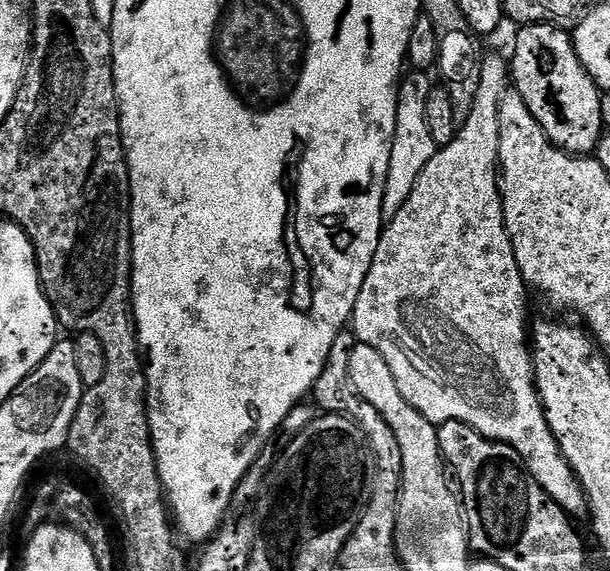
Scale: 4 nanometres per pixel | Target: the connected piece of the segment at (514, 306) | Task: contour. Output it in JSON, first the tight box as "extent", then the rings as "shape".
{"extent":[351,56,587,513],"shape":[[[501,56],[484,57],[481,60],[481,77],[479,78],[479,90],[475,94],[475,106],[471,106],[471,114],[467,114],[467,122],[457,129],[457,136],[449,144],[438,147],[437,152],[423,166],[419,174],[419,182],[415,182],[415,190],[411,190],[411,198],[403,202],[403,206],[395,214],[393,220],[384,225],[381,233],[381,241],[377,247],[377,253],[373,259],[371,270],[367,270],[367,278],[363,282],[363,290],[359,290],[359,298],[355,302],[351,331],[362,344],[370,344],[391,366],[391,374],[395,374],[395,382],[399,386],[399,394],[427,418],[427,422],[435,425],[443,425],[452,420],[463,422],[474,428],[479,434],[483,434],[488,440],[498,440],[501,444],[511,446],[525,459],[525,469],[533,475],[535,482],[549,495],[553,501],[565,511],[584,513],[587,508],[585,490],[577,480],[577,475],[569,463],[565,461],[565,455],[561,447],[557,445],[557,439],[553,436],[551,426],[545,417],[545,407],[541,404],[541,398],[533,375],[533,353],[531,351],[531,324],[529,320],[529,304],[525,301],[527,285],[521,276],[519,262],[515,262],[515,250],[511,238],[507,234],[505,215],[501,205],[501,185],[499,183],[499,106],[505,93],[511,88],[511,64],[508,59]]]}

